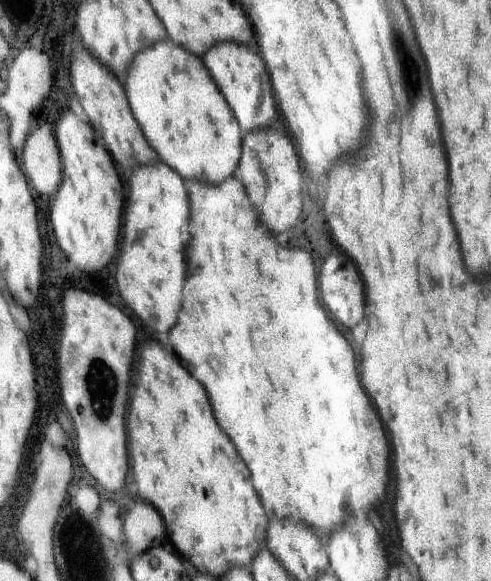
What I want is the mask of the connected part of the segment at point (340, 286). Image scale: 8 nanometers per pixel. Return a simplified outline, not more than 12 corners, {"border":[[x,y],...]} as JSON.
{"border":[[332,254],[320,290],[336,322],[364,320],[364,286],[348,256]]}

